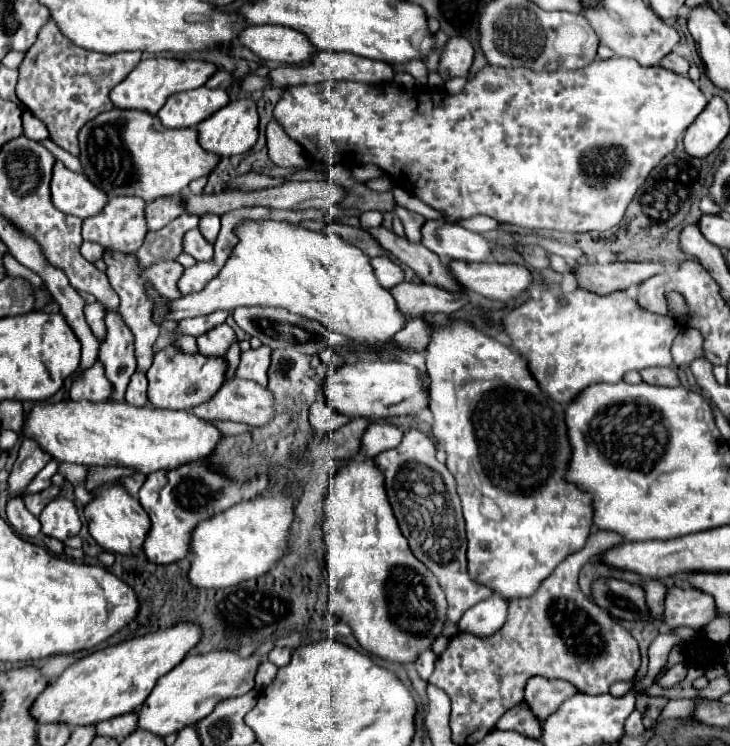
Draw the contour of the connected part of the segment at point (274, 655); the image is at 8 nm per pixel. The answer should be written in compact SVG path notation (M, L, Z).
M273 648L271 652L269 652L269 660L275 664L275 666L285 666L285 664L289 664L289 660L291 660L291 650L289 648Z

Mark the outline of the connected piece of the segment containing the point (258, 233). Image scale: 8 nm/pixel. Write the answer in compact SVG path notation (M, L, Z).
M243 220L235 226L235 236L239 242L233 246L231 256L221 272L205 286L205 290L171 302L171 320L205 316L215 310L233 312L239 306L279 306L295 314L309 316L311 320L317 320L335 332L367 342L371 348L389 342L393 334L407 322L407 318L397 310L393 296L377 282L369 262L371 258L351 240L333 232L315 232L299 224L279 220Z

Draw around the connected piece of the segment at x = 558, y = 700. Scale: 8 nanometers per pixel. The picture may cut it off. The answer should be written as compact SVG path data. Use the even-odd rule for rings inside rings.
M533 676L525 686L525 700L533 714L543 722L563 704L563 700L575 696L577 692L579 690L573 688L573 684L567 680Z

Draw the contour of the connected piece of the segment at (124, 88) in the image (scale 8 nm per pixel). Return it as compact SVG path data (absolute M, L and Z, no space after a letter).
M149 58L149 60L141 60L141 64L137 64L137 68L109 92L109 98L113 106L119 110L143 110L155 114L171 94L203 86L213 72L215 72L213 64L199 62L199 60Z

